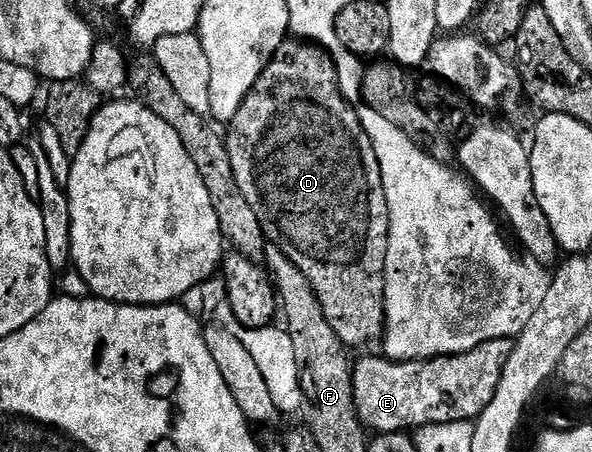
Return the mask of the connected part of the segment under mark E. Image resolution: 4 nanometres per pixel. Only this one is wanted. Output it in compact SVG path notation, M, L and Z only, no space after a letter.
M509 337L504 339L492 339L488 343L480 343L480 347L476 347L472 351L464 351L457 353L451 357L430 357L426 361L392 361L385 355L379 357L366 357L362 362L353 366L354 374L354 402L356 403L356 411L358 418L362 424L366 426L371 434L380 433L405 433L407 431L415 431L414 429L422 429L418 431L426 431L429 425L458 425L461 421L477 422L478 416L485 411L488 403L492 403L492 397L496 395L496 389L500 387L500 379L504 375L504 367L508 363L508 359L514 350L514 341Z

